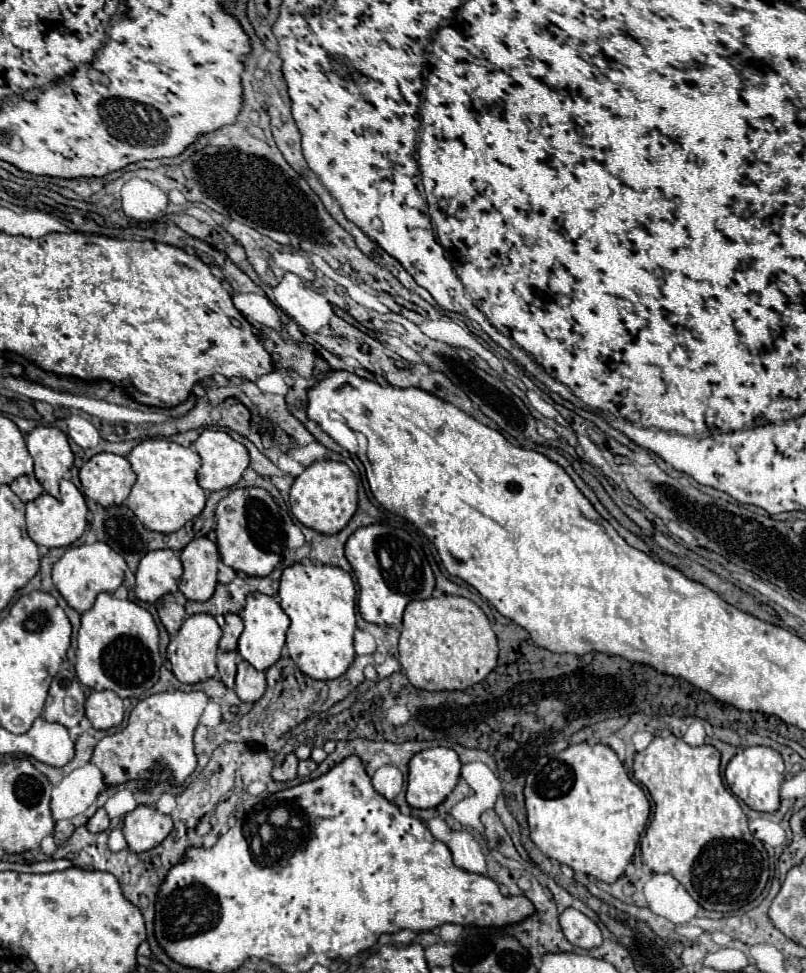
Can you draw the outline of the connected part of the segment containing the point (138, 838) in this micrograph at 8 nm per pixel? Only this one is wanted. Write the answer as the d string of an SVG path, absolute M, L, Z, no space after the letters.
M137 805L137 809L127 813L123 821L125 841L129 849L135 853L153 849L171 833L171 829L173 829L171 817L147 805Z

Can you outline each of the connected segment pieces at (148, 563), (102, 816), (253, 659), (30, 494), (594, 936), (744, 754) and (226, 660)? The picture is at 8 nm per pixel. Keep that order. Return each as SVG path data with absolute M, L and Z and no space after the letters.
M157 549L147 553L135 571L135 595L139 601L155 603L165 593L177 591L183 575L179 555L171 549Z
M99 807L97 811L95 811L95 815L87 821L87 825L85 825L91 833L99 833L99 831L105 831L107 827L109 827L109 815L107 815L107 811L103 809L103 807Z
M249 593L247 595L247 603L241 611L241 619L245 623L245 629L239 637L239 647L237 653L249 661L255 669L265 671L271 665L275 665L281 657L281 649L285 645L285 633L289 629L289 617L283 613L283 609L279 607L279 603L263 593Z
M21 475L21 477L17 477L9 487L13 489L13 493L15 493L23 503L33 501L33 499L37 499L37 497L43 493L43 487L39 485L39 481L37 481L33 475Z
M569 907L559 915L559 921L569 943L579 945L581 949L593 949L603 943L599 927L581 911Z
M745 747L739 749L737 755L729 761L725 769L725 779L731 791L745 801L755 811L777 811L779 809L779 787L783 783L783 759L771 747Z
M221 651L217 655L217 669L219 669L219 679L227 685L227 687L233 687L235 683L235 671L237 671L237 665L235 665L235 657L237 653L227 653L227 651Z

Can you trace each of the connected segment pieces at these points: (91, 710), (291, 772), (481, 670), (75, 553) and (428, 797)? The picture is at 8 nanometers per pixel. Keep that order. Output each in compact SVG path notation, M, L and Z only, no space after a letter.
M111 689L93 691L85 703L85 715L93 729L111 729L123 721L123 701Z
M289 753L283 763L277 763L277 765L273 767L271 777L273 777L275 781L295 779L295 777L297 777L297 763L299 763L299 759L295 757L295 753Z
M441 595L411 601L403 613L399 663L409 681L425 691L457 691L481 683L497 665L499 646L487 615L469 599Z
M97 541L93 545L69 547L65 555L53 565L53 583L69 607L73 607L77 613L85 613L87 609L91 609L99 593L113 593L123 583L125 571L127 563L123 561L123 557L119 557L119 553L115 553L107 543Z
M435 747L417 753L409 761L409 779L407 779L407 803L417 809L431 809L445 801L445 797L455 789L459 781L461 761L457 753L449 747Z

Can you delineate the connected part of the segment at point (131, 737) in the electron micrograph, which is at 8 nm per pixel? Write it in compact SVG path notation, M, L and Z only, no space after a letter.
M165 691L143 699L129 715L127 725L113 735L103 737L91 757L105 777L107 785L119 785L129 779L147 779L153 763L167 763L171 767L171 781L183 783L195 769L197 757L193 753L193 731L207 705L203 691Z

